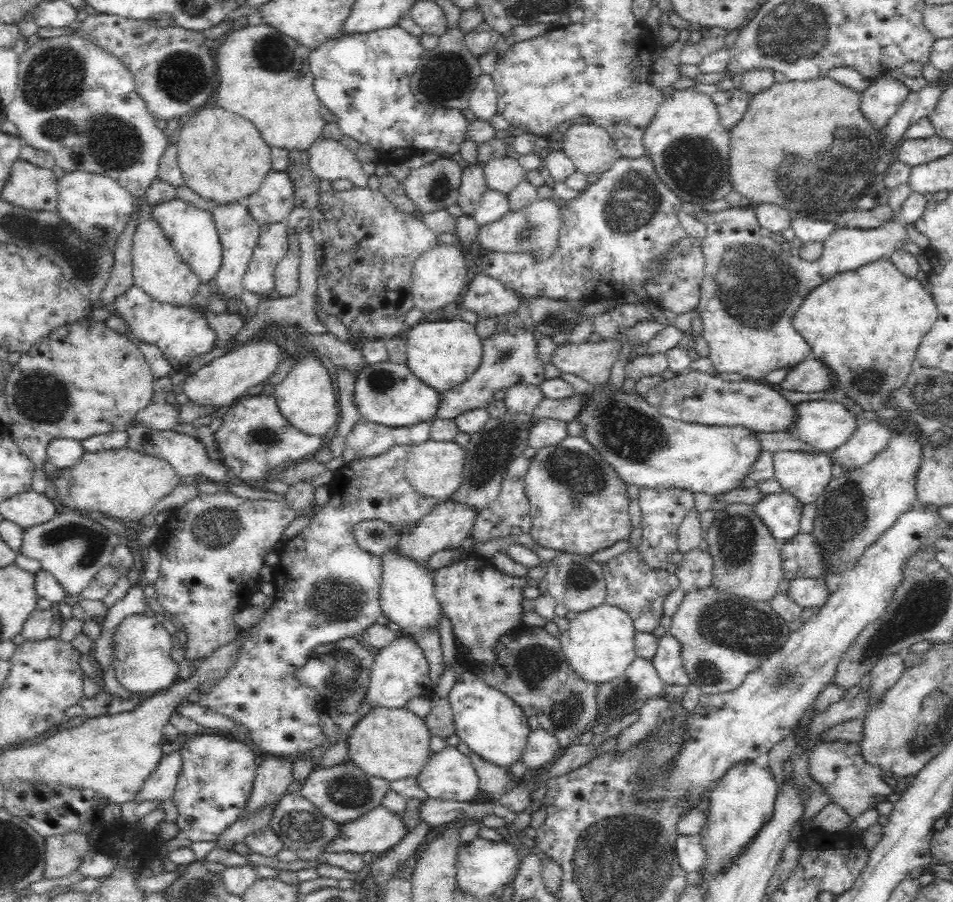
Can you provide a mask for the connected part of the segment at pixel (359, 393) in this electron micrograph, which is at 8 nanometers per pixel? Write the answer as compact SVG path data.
M386 359L362 368L355 378L354 400L360 415L365 421L382 424L387 427L407 427L418 422L434 422L438 412L442 392L424 384L410 369L407 363L394 363Z

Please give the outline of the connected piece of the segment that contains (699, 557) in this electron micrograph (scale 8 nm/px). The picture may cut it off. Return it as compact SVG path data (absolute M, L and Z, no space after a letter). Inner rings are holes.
M705 546L694 548L684 553L674 573L678 577L679 588L685 593L711 586L712 557Z

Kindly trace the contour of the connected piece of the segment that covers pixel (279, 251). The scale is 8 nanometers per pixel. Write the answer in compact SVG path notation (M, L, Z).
M285 222L261 224L259 237L243 278L243 287L265 300L274 290L278 262L287 253L288 227Z

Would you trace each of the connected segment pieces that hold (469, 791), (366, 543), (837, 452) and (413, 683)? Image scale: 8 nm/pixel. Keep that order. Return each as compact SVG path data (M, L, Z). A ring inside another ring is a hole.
M450 746L430 757L414 782L430 798L445 801L473 801L479 792L479 778L470 758Z
M368 518L354 526L353 533L357 545L374 556L382 556L386 551L397 546L394 527L387 521Z
M860 421L854 434L844 444L831 451L831 458L837 460L843 468L860 468L886 448L893 433L878 422Z
M398 637L391 644L380 649L371 669L368 690L363 699L371 706L404 708L411 699L425 697L430 700L434 694L428 661L414 639Z

